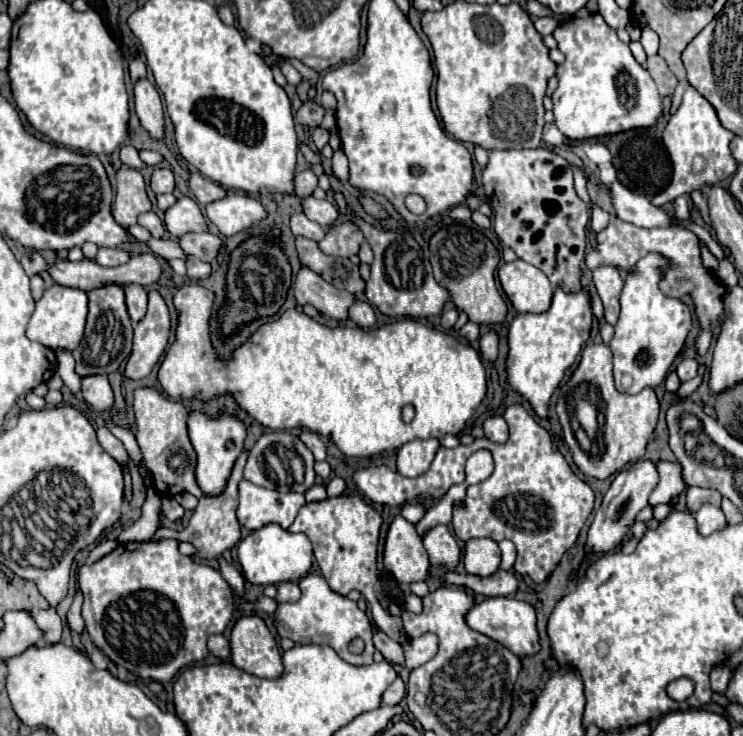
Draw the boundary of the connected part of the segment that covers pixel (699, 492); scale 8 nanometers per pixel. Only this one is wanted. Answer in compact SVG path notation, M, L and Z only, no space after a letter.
M689 487L687 489L687 509L697 511L703 503L721 505L721 495L715 489L701 489L701 487Z

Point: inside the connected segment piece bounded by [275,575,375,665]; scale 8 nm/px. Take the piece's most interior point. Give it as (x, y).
(322, 616)

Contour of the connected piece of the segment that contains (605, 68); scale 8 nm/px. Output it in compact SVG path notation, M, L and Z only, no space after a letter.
M597 13L587 19L573 17L563 21L553 37L565 61L557 65L557 89L553 93L555 125L569 139L589 139L635 127L653 127L661 117L663 105L657 85L649 71L633 61L631 49L623 43L615 29Z

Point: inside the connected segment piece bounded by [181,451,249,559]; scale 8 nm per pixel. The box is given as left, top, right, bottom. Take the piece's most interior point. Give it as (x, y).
(213, 527)

